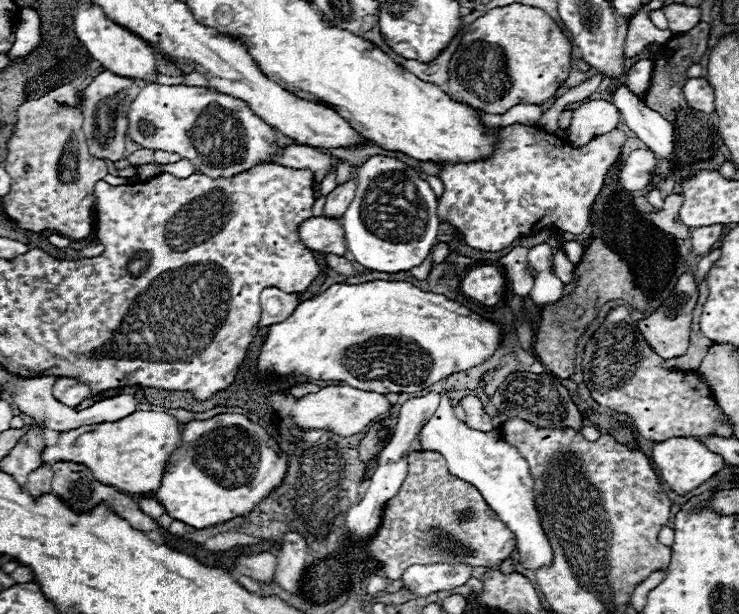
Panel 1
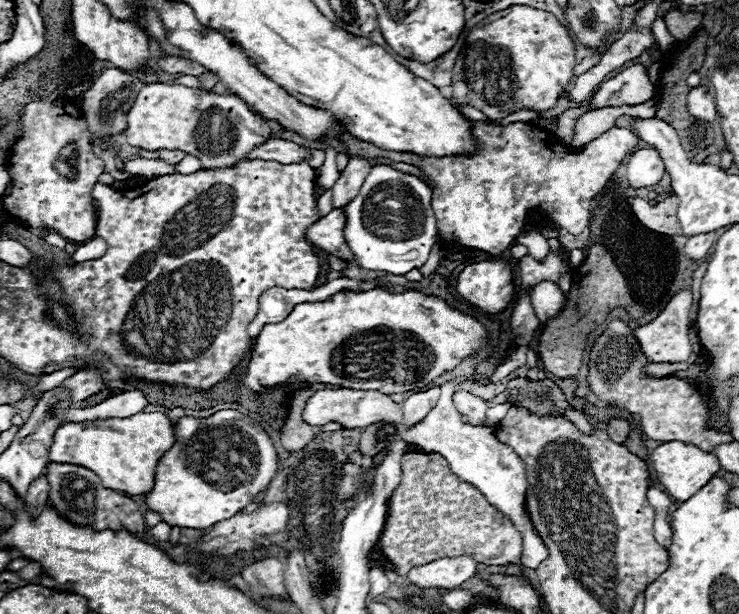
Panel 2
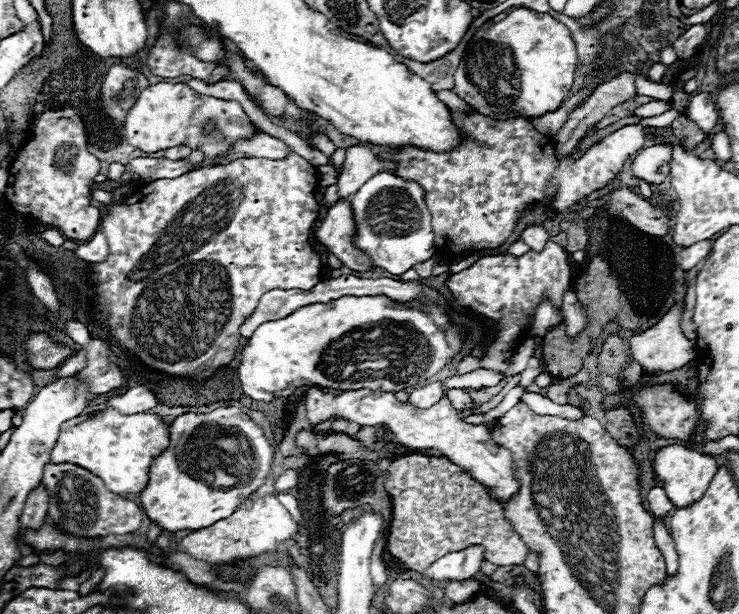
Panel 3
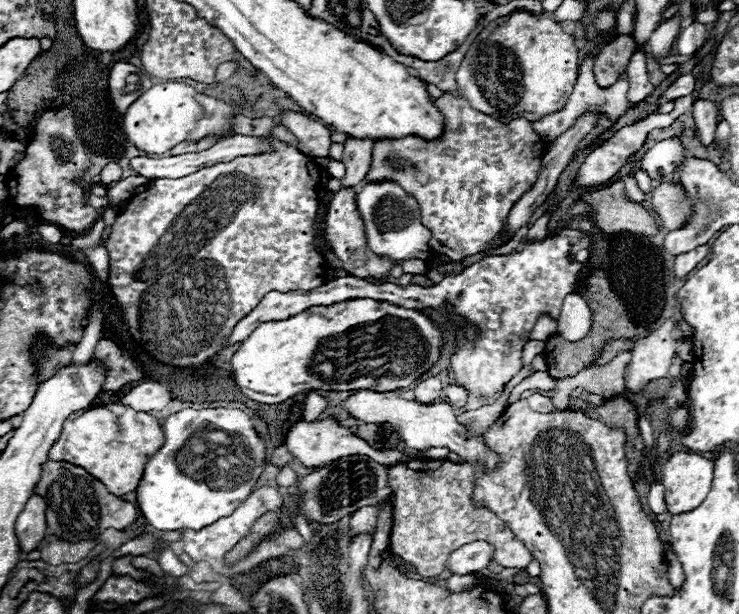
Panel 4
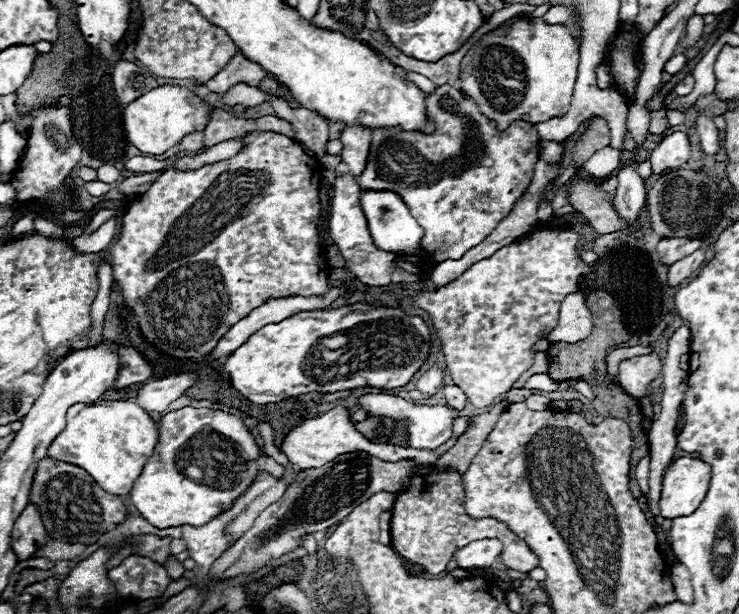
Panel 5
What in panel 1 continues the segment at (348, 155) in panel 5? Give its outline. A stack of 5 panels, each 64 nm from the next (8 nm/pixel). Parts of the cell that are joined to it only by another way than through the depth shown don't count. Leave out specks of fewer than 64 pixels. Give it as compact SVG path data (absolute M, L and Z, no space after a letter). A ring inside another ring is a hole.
M350 176L348 182L344 184L338 184L330 194L328 194L328 200L326 200L326 208L324 208L324 216L336 216L340 218L346 208L350 206L352 198L354 198L354 192L356 192L356 176Z

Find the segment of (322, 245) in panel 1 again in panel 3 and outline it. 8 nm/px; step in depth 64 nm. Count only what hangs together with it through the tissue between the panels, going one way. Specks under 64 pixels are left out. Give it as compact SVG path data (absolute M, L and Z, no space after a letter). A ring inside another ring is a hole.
M340 198L330 210L327 210L322 224L316 228L316 238L336 254L344 266L352 272L376 270L370 256L354 246L356 236L356 220L352 212L352 204L348 198Z

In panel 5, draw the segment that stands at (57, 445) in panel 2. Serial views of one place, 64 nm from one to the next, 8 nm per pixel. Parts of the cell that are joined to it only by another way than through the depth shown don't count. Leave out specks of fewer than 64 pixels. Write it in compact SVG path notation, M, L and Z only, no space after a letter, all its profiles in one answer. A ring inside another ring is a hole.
M96 400L94 404L74 404L66 412L66 428L52 440L48 446L48 456L60 462L68 462L74 466L84 468L108 494L126 496L136 478L142 474L148 458L154 454L158 442L158 428L156 422L134 402L130 400Z

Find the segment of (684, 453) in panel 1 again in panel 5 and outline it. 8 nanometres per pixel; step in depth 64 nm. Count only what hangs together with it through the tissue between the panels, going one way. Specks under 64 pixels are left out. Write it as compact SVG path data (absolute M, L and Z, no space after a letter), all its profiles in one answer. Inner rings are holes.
M676 458L664 472L660 516L678 518L692 514L704 500L710 484L710 466L698 458Z

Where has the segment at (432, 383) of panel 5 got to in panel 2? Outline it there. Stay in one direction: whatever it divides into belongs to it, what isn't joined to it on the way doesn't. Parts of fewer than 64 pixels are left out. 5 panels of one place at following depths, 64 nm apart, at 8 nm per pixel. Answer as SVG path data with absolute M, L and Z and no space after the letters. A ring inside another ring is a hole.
M434 386L426 392L416 392L412 396L408 396L408 400L402 404L404 408L404 422L406 424L414 424L418 420L422 420L438 402L440 398L440 386Z

